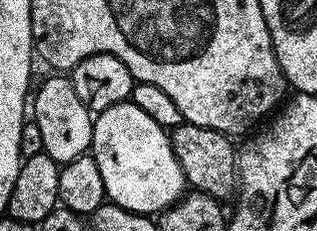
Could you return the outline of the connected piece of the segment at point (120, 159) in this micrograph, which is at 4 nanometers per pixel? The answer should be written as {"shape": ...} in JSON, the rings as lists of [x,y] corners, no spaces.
{"shape":[[[132,101],[119,102],[95,115],[92,123],[92,159],[102,171],[106,198],[135,214],[159,215],[185,193],[184,173],[174,156],[172,139],[163,126],[154,124]]]}

